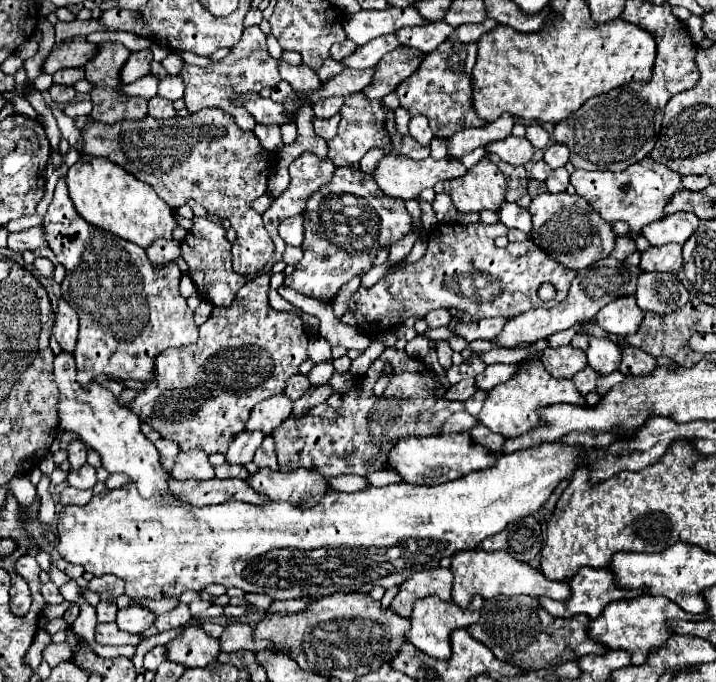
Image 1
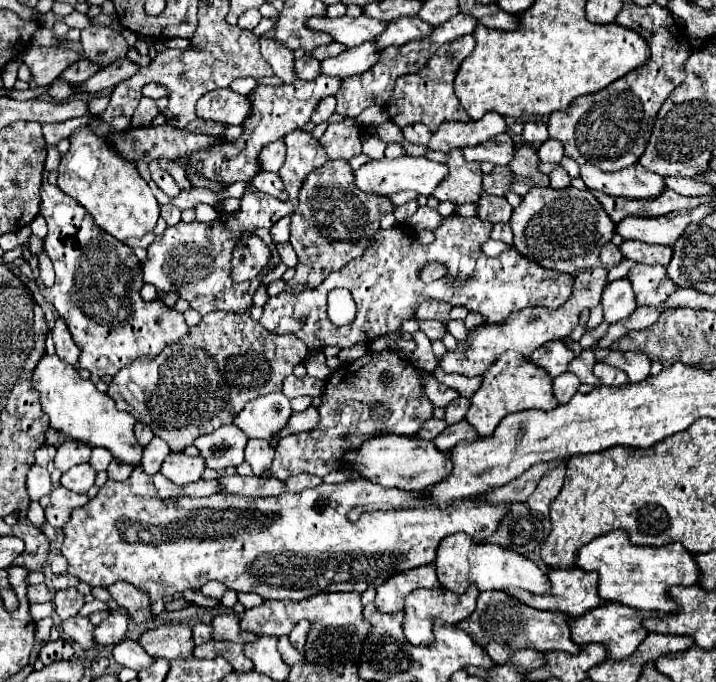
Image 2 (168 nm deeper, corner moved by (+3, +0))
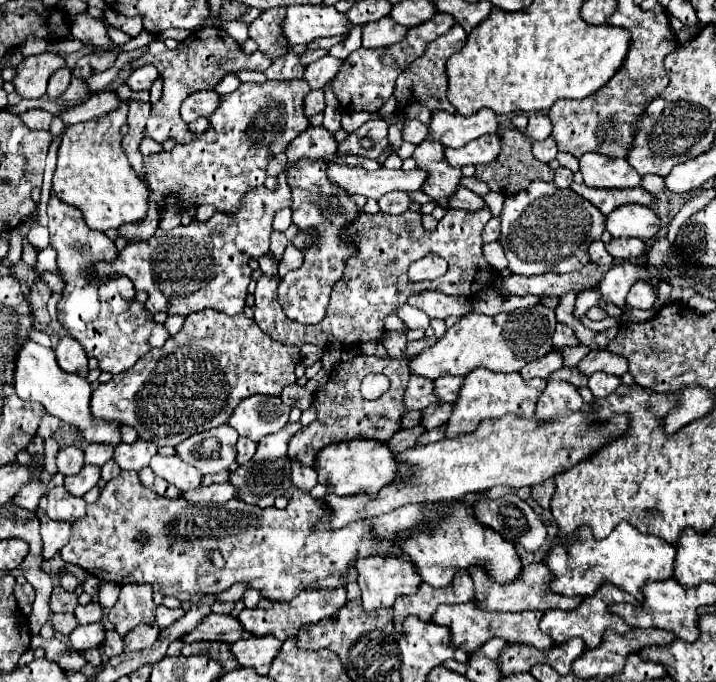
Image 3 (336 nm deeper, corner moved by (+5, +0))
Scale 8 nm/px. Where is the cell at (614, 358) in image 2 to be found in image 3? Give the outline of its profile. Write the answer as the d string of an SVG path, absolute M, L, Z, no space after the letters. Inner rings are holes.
M596 349L596 351L590 351L578 363L578 371L586 377L590 377L596 371L604 371L604 373L622 377L628 371L628 363L624 361L624 357L616 357L616 355L608 353L606 349Z

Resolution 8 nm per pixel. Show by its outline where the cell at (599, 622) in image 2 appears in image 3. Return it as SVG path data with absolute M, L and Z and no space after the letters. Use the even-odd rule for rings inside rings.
M604 583L604 585L600 585L600 589L594 595L584 597L582 603L572 611L554 611L554 609L546 611L542 621L540 621L540 629L544 629L544 633L548 633L556 643L568 641L572 637L580 637L586 643L586 647L596 647L602 641L602 635L604 635L606 629L614 629L616 633L626 633L630 629L620 615L608 613L608 605L620 603L624 599L632 599L632 597L628 593L616 589L614 585Z

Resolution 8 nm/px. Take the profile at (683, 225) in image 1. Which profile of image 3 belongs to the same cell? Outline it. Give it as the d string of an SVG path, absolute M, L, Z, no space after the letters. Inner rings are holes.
M622 205L614 209L606 217L606 231L612 237L638 237L638 239L654 239L660 231L658 217L650 207L644 205Z

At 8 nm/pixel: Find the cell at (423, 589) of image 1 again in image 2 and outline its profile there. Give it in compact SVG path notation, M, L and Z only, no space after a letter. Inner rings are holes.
M422 565L418 569L410 569L406 573L398 573L390 577L384 585L380 585L376 591L376 607L382 613L394 613L404 609L404 599L414 589L440 589L440 581L436 577L436 565Z

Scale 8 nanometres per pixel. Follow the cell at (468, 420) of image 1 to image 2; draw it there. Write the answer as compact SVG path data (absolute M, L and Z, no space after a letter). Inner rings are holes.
M430 419L430 421L426 421L426 425L422 425L422 429L418 431L418 437L436 439L446 427L448 427L448 423L444 419Z

